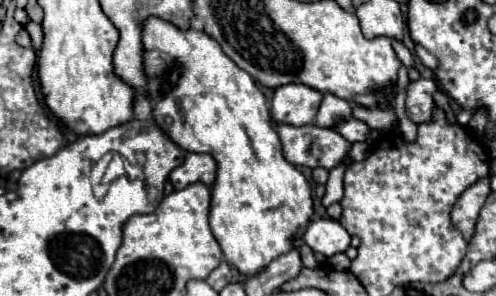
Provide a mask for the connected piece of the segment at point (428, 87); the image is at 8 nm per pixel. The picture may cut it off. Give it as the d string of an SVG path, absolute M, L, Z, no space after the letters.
M420 78L416 82L408 82L408 88L406 88L406 114L412 122L422 124L422 122L432 120L432 108L434 108L432 92L434 90L436 90L434 80Z

